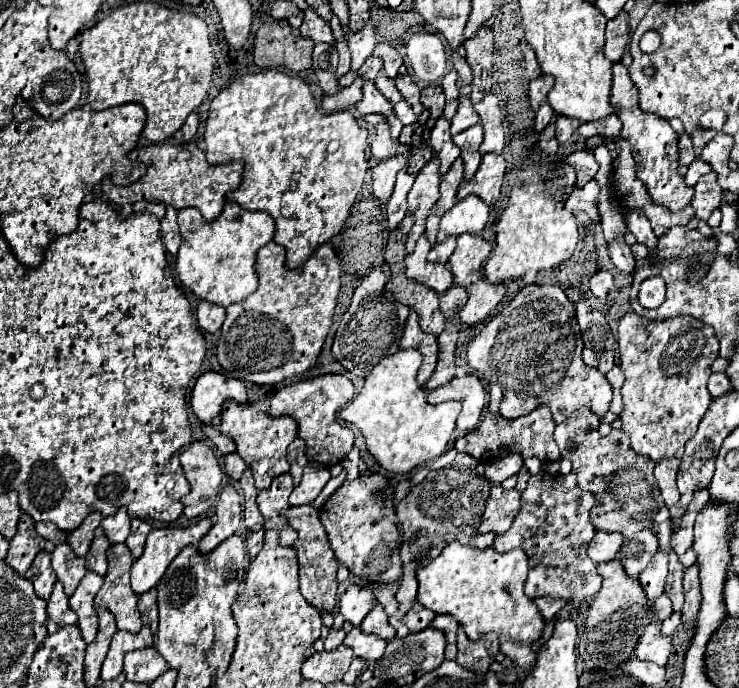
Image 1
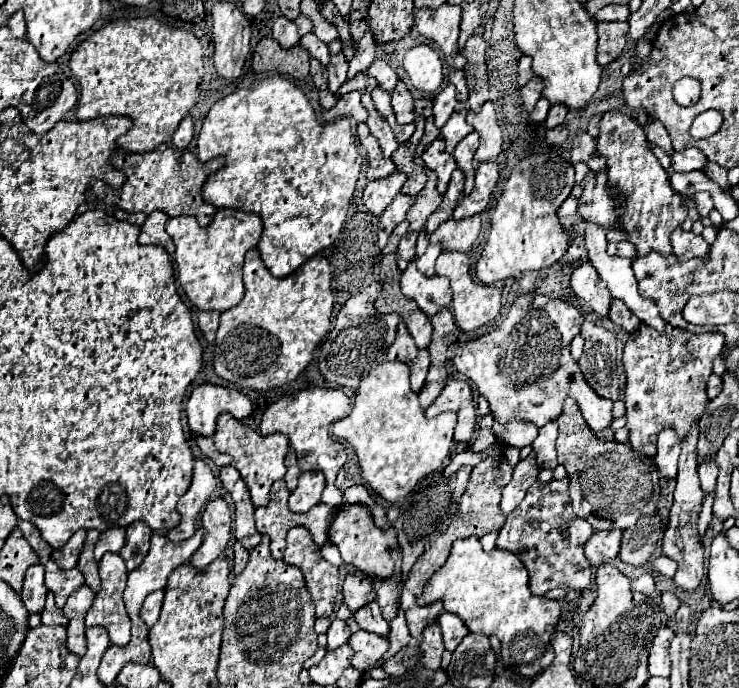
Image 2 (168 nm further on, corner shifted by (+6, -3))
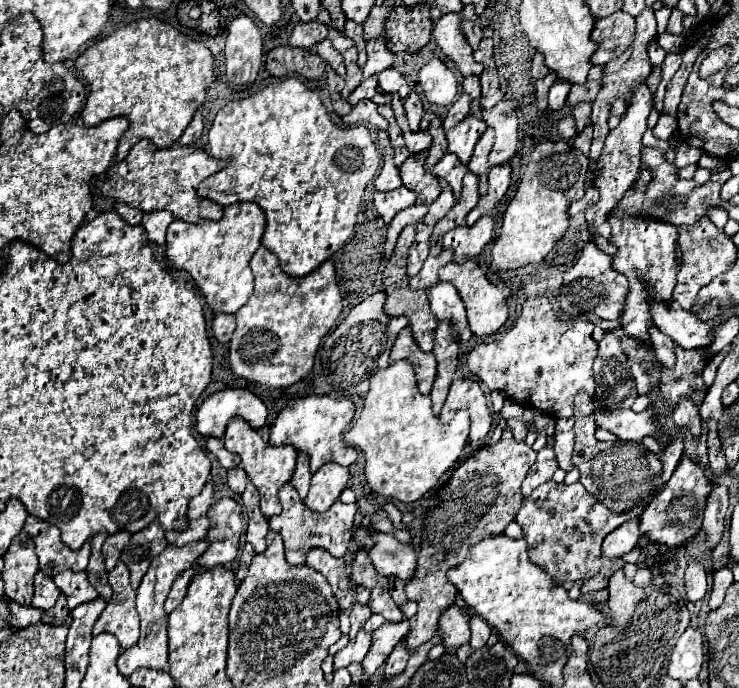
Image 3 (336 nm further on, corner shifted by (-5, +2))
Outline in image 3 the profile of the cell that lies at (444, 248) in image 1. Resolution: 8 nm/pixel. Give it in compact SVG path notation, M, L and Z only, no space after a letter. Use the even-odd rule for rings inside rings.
M442 250L438 256L428 256L422 270L410 278L412 288L426 288L438 284L438 270L452 260L452 250Z

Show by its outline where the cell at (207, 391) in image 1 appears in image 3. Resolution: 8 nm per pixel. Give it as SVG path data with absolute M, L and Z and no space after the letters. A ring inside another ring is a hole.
M226 388L208 396L196 414L196 430L202 436L222 438L232 416L244 418L252 428L266 424L266 404L246 388Z

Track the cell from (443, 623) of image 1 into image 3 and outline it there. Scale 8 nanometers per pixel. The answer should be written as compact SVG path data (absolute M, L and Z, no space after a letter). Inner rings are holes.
M470 616L470 648L478 650L480 646L486 644L488 636L490 636L490 626L480 618L480 616Z

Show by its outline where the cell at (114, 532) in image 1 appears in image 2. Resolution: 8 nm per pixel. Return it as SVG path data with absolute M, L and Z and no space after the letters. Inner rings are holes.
M107 529L101 533L97 547L95 547L95 559L99 561L105 553L117 553L125 545L125 529Z

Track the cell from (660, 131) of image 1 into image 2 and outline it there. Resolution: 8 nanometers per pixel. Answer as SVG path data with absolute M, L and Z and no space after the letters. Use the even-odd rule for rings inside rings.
M621 111L605 113L599 127L597 151L607 159L607 187L611 187L623 203L611 217L617 231L627 233L627 241L635 245L637 255L657 251L663 257L669 257L673 253L669 235L685 221L687 211L681 207L681 197L673 191L667 171L649 149L643 127Z

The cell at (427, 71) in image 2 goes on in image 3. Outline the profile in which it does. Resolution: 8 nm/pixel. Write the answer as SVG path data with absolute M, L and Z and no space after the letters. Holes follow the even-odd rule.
M430 58L430 62L426 62L420 68L418 80L424 90L424 96L432 104L450 106L456 100L456 92L458 92L456 76L440 58Z

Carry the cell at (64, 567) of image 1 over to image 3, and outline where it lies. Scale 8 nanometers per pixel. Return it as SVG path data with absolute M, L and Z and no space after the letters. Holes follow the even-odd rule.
M62 570L60 574L54 576L56 586L60 588L60 592L66 596L68 608L74 610L78 604L82 602L90 602L94 600L96 588L88 582L86 572L72 572L72 570Z

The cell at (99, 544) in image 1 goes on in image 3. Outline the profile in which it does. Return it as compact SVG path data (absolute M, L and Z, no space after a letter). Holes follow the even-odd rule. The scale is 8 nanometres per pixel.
M100 532L92 538L92 554L90 554L90 562L88 562L88 580L90 584L98 590L98 594L108 600L112 596L112 590L108 586L108 572L106 572L106 566L104 566L104 556L102 556L102 544L104 540L108 538L108 532Z

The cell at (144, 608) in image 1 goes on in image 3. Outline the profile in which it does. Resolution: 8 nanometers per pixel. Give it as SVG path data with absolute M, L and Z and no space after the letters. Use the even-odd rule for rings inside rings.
M190 568L190 570L182 572L182 574L180 574L180 578L176 578L176 582L172 584L172 590L170 590L170 594L168 594L166 602L164 602L164 610L166 610L168 614L170 614L170 612L172 612L172 610L182 602L184 594L186 594L186 586L188 586L188 582L190 582L192 574L196 574L196 572Z

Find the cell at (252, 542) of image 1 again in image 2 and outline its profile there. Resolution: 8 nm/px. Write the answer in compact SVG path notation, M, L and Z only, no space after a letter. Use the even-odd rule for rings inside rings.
M235 543L235 545L233 545L233 553L235 553L235 555L233 555L233 573L239 575L239 573L245 569L245 565L247 565L249 551L243 549L241 543Z

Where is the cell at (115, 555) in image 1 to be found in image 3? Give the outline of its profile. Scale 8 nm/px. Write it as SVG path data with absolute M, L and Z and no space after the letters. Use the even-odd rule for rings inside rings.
M118 562L116 568L108 574L108 582L112 586L112 600L96 620L92 634L96 636L100 632L110 632L126 650L134 646L140 636L140 620L134 608L136 590L132 588L130 572L122 562Z

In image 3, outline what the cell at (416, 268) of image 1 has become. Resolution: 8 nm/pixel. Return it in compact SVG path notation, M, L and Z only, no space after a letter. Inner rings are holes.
M438 282L436 286L430 286L426 294L430 300L430 310L436 314L436 318L450 320L456 326L456 334L460 336L462 328L466 326L466 310L452 282Z

